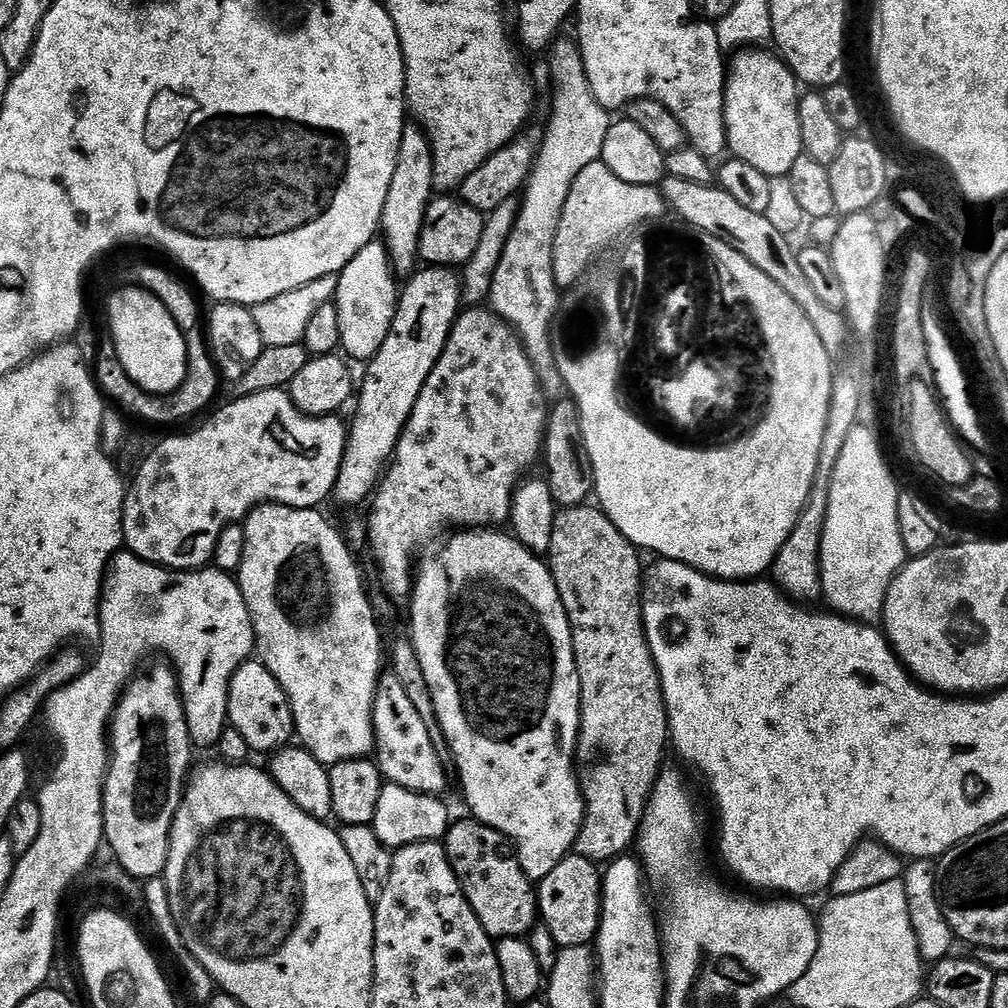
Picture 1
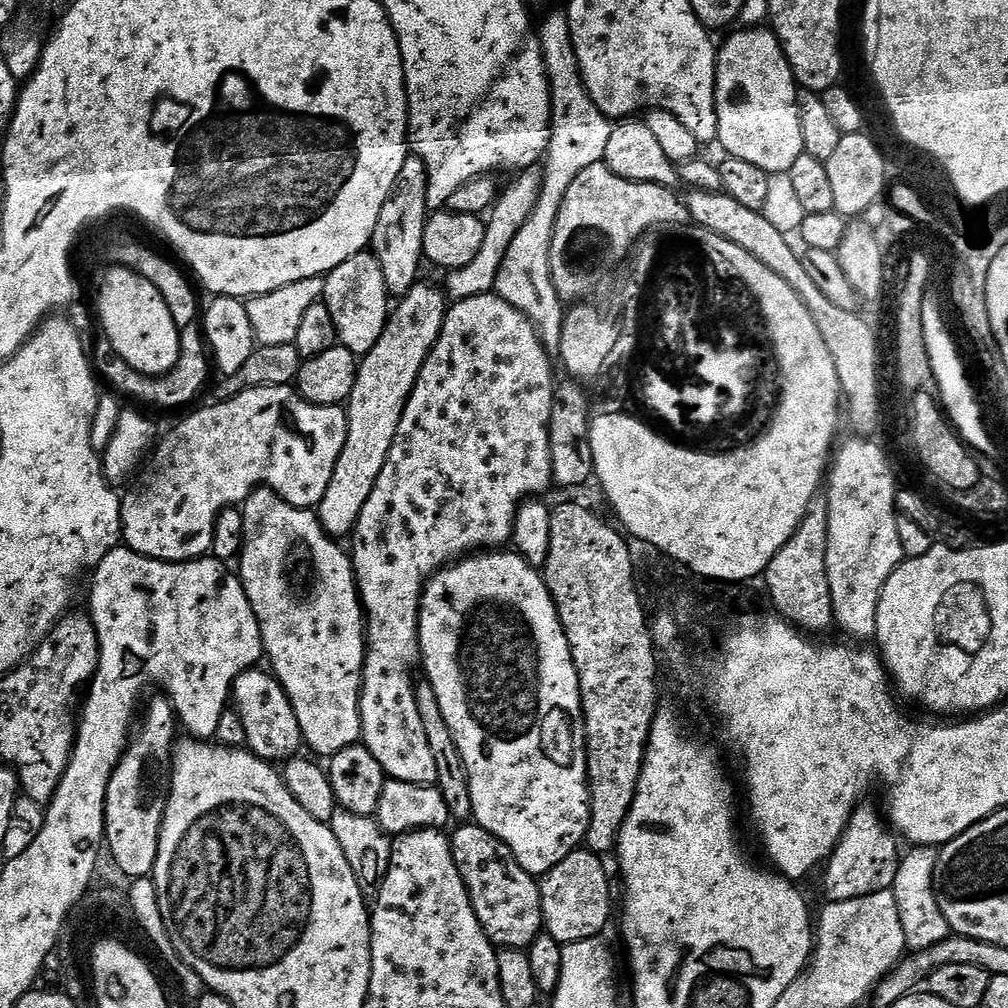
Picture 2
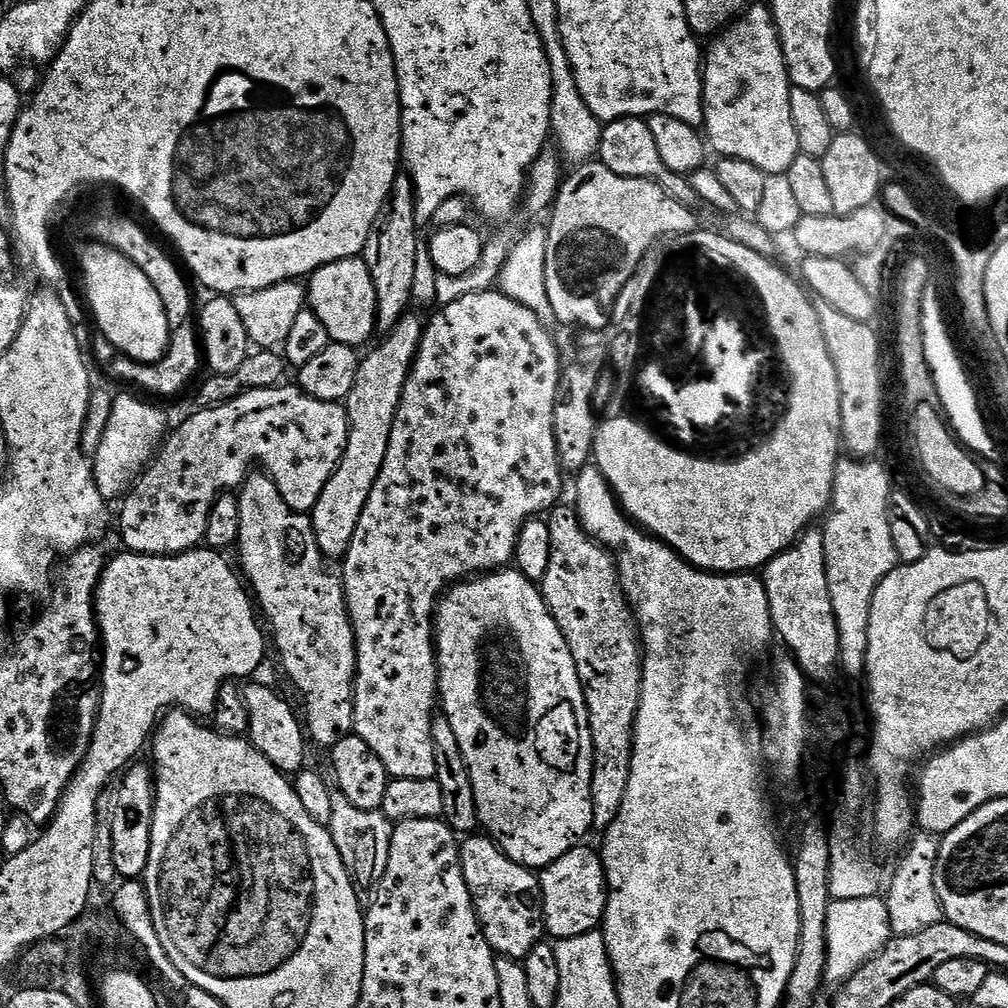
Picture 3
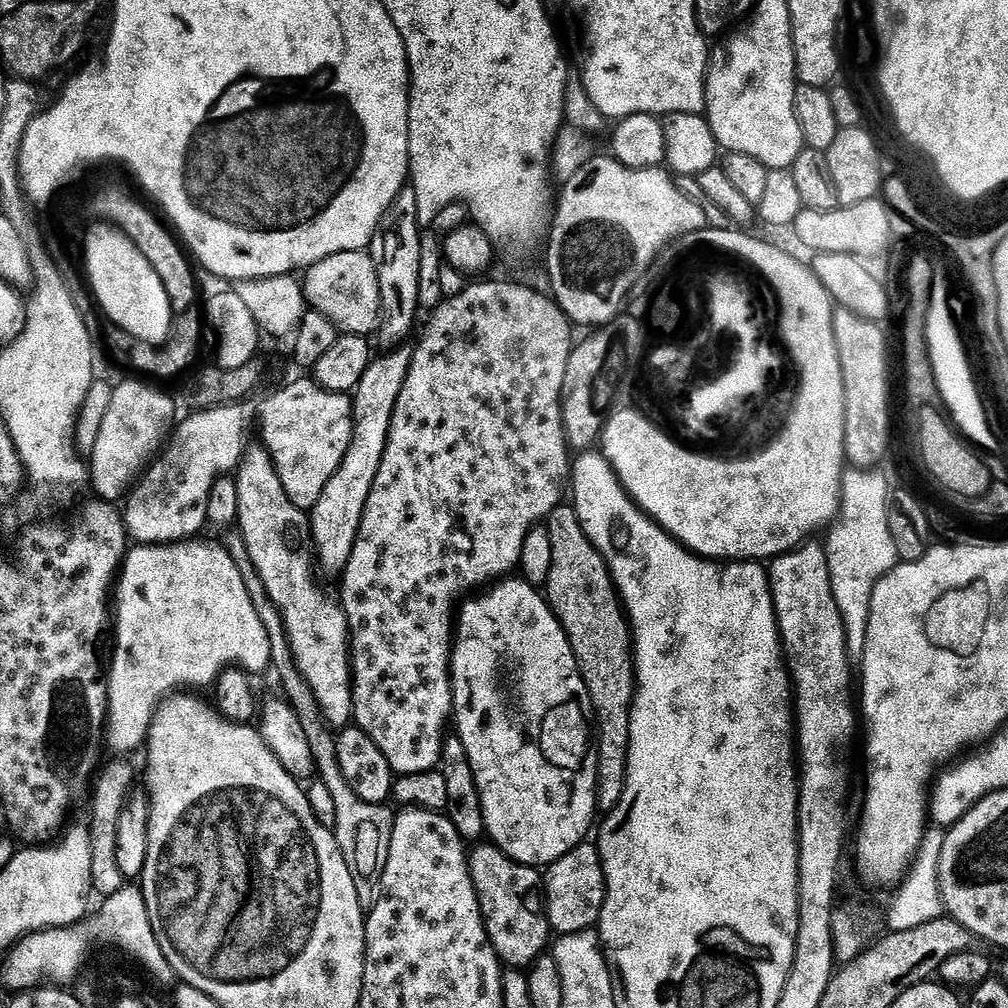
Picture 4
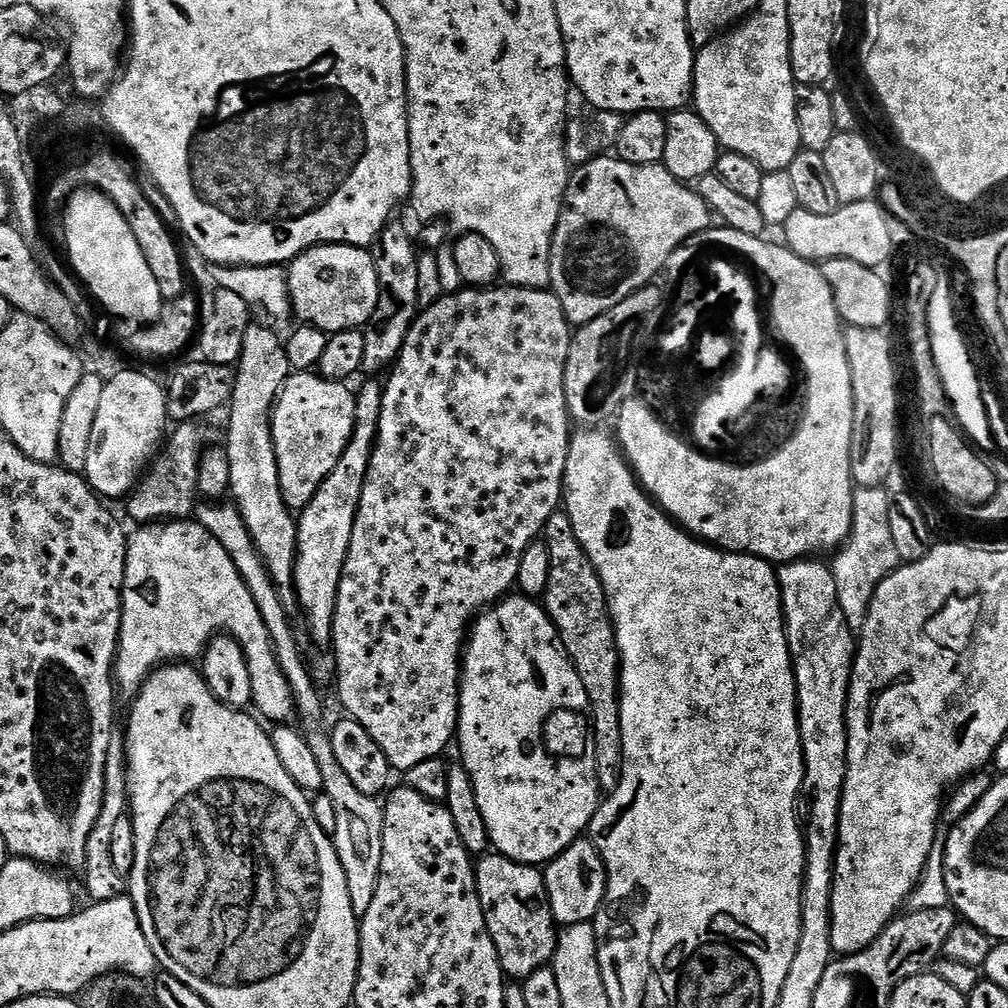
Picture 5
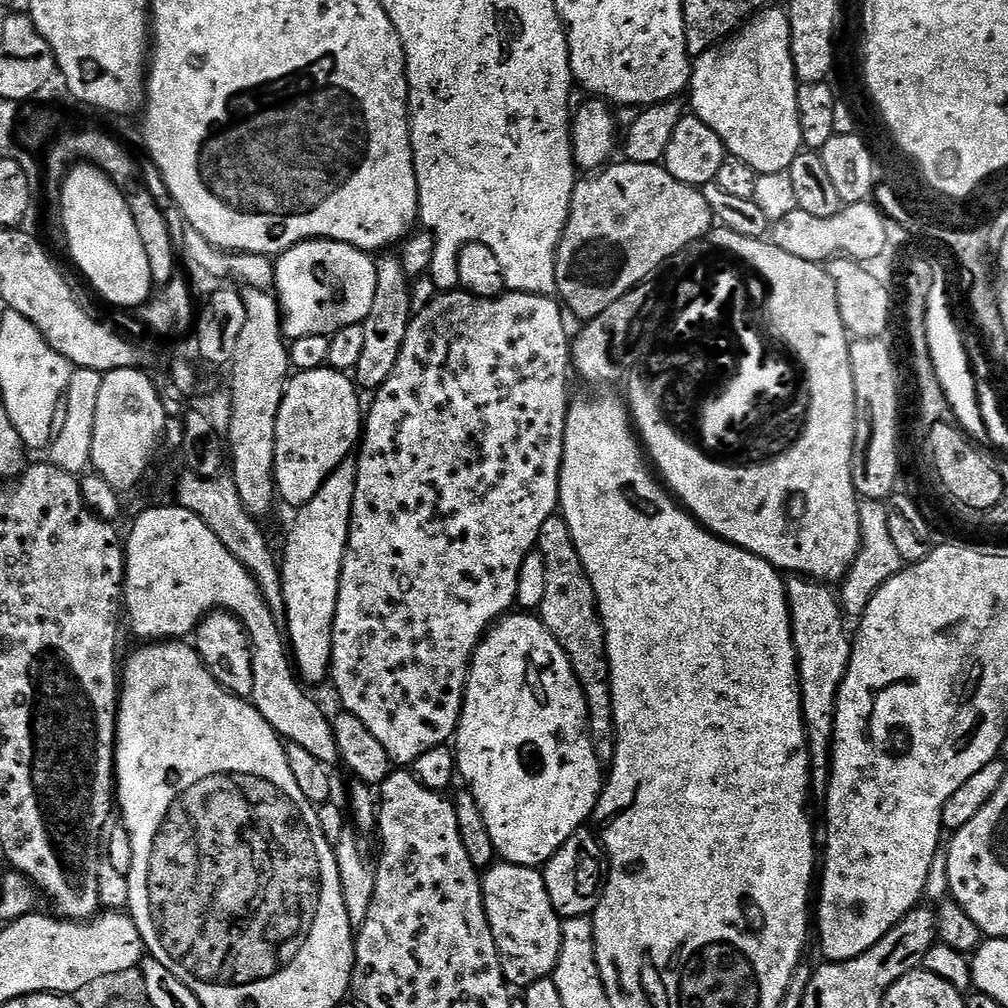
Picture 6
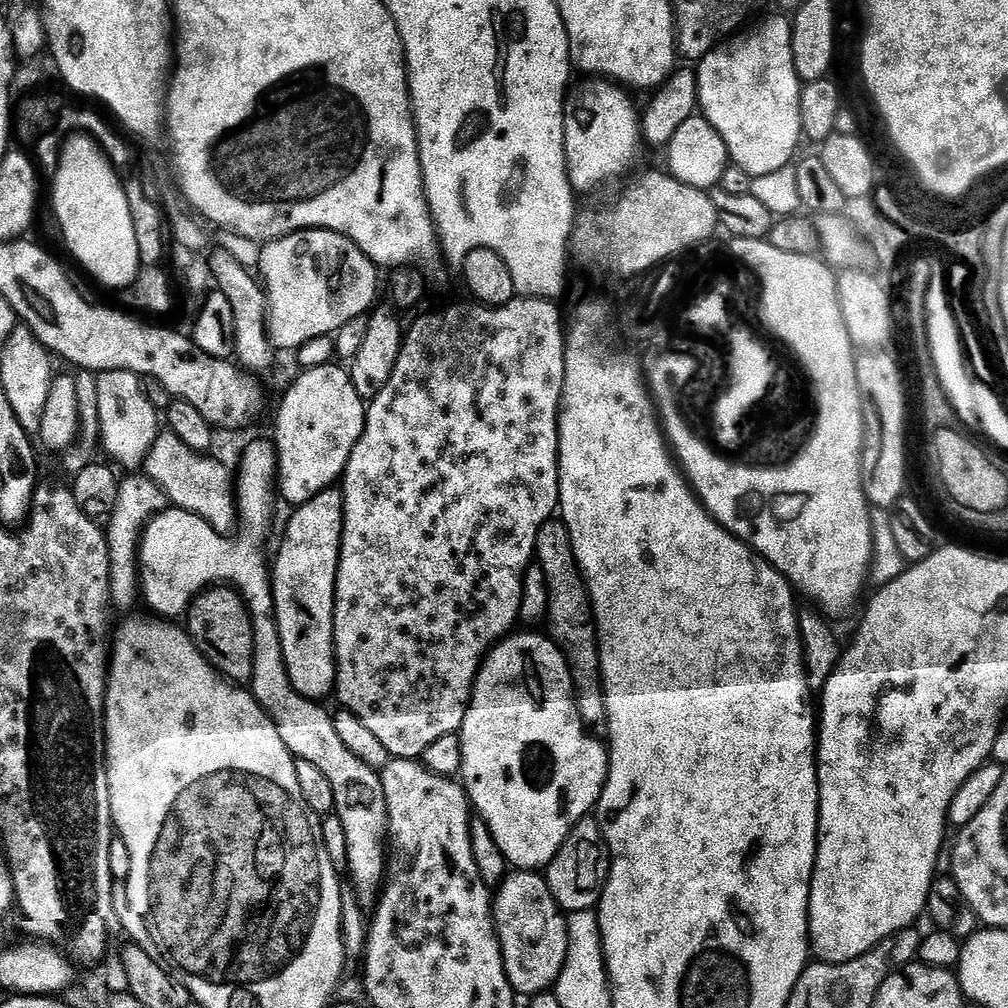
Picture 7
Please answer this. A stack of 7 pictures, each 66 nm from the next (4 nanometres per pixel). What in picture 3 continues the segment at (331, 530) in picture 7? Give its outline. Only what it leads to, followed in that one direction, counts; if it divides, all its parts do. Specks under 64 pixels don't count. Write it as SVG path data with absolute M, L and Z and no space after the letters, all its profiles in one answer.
M415 314L406 315L383 337L384 341L369 356L365 355L361 359L356 385L346 401L348 441L344 457L340 459L340 465L334 470L330 482L326 482L326 490L322 490L310 513L316 541L325 557L342 558L348 552L358 518L366 506L366 498L370 498L370 490L374 482L378 482L382 462L386 462L386 450L398 402L402 398L408 376L412 373L412 364L420 353L425 327L423 319L420 321Z

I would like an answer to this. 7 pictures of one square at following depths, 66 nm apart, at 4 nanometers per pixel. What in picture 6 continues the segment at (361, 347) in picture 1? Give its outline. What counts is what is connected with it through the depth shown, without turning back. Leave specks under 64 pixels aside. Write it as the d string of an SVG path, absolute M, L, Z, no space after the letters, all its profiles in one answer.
M304 240L275 257L274 295L289 341L307 336L331 337L346 326L363 324L374 306L377 261L362 248L337 240Z

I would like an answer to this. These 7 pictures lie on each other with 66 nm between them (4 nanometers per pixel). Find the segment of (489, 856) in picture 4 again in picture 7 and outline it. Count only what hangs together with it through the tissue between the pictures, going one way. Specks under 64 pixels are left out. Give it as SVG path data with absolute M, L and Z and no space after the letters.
M536 870L509 871L494 892L492 923L496 925L496 937L500 940L500 953L504 959L506 978L513 993L531 998L540 992L549 991L555 985L568 957L568 922L565 913L556 904L547 879Z

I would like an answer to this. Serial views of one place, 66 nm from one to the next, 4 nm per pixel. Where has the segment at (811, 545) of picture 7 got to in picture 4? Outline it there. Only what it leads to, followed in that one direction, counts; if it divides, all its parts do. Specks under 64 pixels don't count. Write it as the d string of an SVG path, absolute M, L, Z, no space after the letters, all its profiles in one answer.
M709 226L705 228L708 236L699 236L695 232L694 234L685 235L688 240L683 237L682 240L684 244L700 244L700 240L712 240L712 244L720 244L723 248L736 248L736 252L744 252L744 256L748 256L748 260L756 260L756 264L760 264L760 268L764 268L764 272L768 272L768 276L772 276L772 284L776 284L776 288L780 288L780 300L784 300L784 312L782 313L784 336L788 336L788 344L792 344L792 352L796 352L796 360L800 360L800 368L804 368L804 396L800 396L800 408L796 408L796 416L792 416L792 428L788 428L788 432L784 432L784 440L780 440L780 444L776 444L776 448L772 448L772 452L768 452L768 456L764 456L764 460L755 460L755 462L749 462L749 464L715 464L712 460L696 460L696 456L688 456L688 452L680 452L680 448L668 444L668 440L664 440L664 436L656 436L656 432L652 432L652 428L648 428L648 424L644 424L644 420L636 420L636 416L632 416L632 420L623 417L621 424L612 424L612 428L602 428L602 445L604 444L602 455L616 469L616 476L620 479L620 485L628 491L629 496L635 500L639 508L648 517L656 521L665 532L668 532L680 544L683 544L685 548L689 548L698 556L703 556L705 560L715 560L717 562L768 562L777 556L783 556L785 552L791 552L801 547L811 537L808 536L811 532L816 532L819 528L824 527L824 529L827 529L835 521L839 513L840 486L844 482L846 471L846 457L844 455L846 398L844 397L844 383L842 382L842 366L838 362L838 348L834 338L834 311L832 312L834 301L822 286L820 279L812 273L811 267L805 261L803 264L802 261L795 260L790 253L783 252L782 249L775 248L772 244L766 244L756 236L748 236L752 234L737 230L732 226L727 227Z

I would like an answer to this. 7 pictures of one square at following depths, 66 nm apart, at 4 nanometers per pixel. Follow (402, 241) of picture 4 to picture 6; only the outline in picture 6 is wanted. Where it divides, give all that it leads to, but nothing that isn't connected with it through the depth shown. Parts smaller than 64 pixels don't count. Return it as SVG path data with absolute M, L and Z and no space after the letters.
M395 255L386 257L384 261L381 259L377 263L376 277L378 286L374 290L374 306L370 306L370 314L363 323L366 339L362 345L362 358L358 358L358 366L354 369L355 383L361 389L369 390L382 387L394 374L394 366L398 366L398 354L406 338L408 323L414 315L412 292L408 289L410 278L402 270Z

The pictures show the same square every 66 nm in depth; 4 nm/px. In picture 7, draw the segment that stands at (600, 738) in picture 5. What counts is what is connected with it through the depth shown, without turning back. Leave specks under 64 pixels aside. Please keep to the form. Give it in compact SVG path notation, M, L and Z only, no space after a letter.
M550 519L542 526L542 530L538 530L534 560L542 570L548 587L546 632L568 659L568 669L572 675L572 687L580 717L584 719L585 725L603 725L606 702L600 673L600 651L596 641L596 621L592 619L588 590L584 586L580 567L576 564L576 555L572 553L570 534L563 520Z

